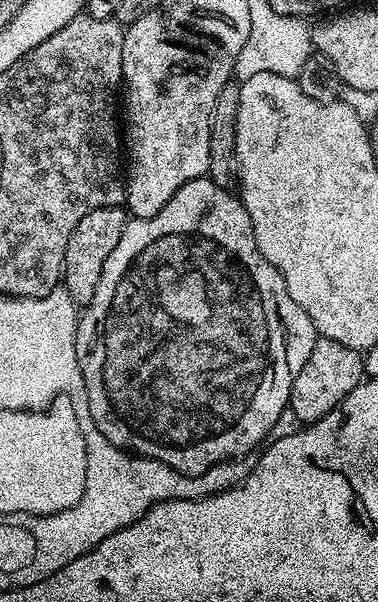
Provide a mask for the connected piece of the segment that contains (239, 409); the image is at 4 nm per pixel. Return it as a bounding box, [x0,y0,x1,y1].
[76,176,319,477]

